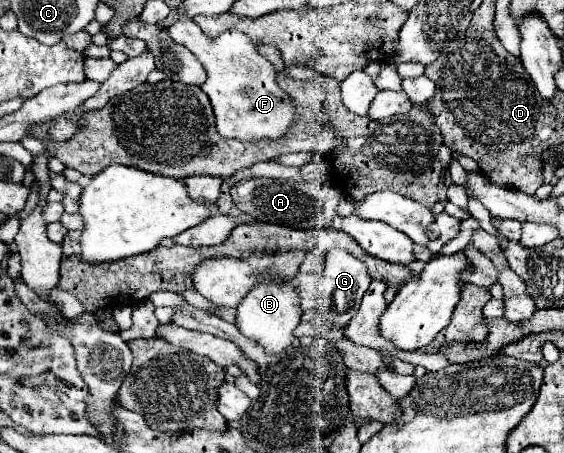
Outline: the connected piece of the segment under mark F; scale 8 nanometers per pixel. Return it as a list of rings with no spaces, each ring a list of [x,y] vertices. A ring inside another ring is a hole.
[[[180,16],[168,34],[176,44],[184,44],[210,74],[210,82],[206,82],[202,90],[212,102],[220,136],[238,140],[282,140],[288,134],[296,118],[296,102],[278,86],[276,68],[256,50],[244,32],[228,30],[218,38],[208,38],[192,18]]]

